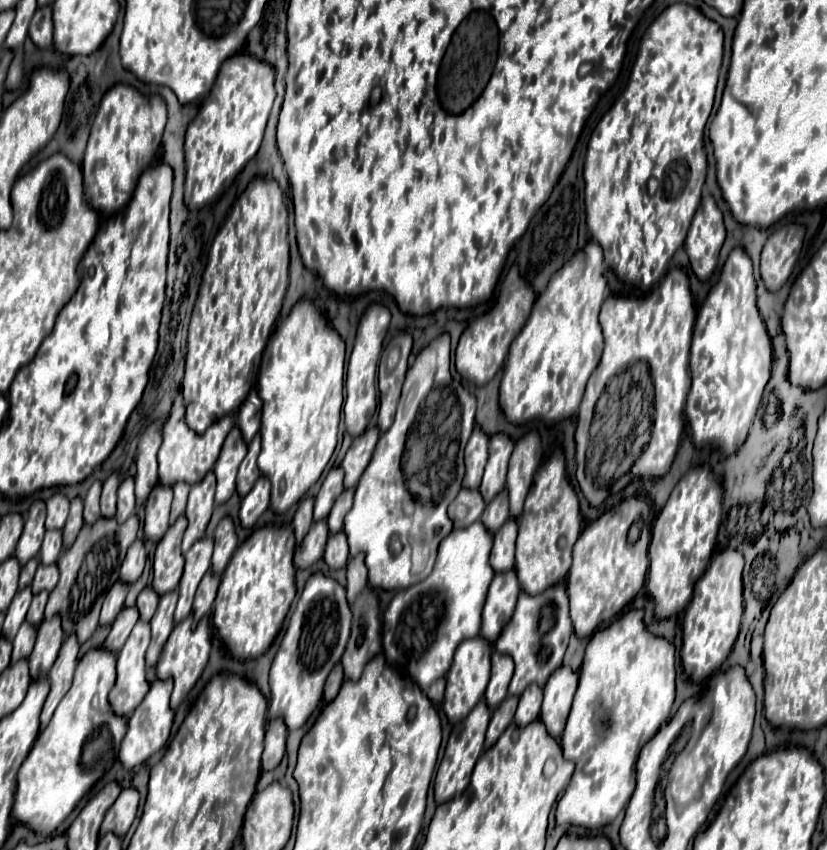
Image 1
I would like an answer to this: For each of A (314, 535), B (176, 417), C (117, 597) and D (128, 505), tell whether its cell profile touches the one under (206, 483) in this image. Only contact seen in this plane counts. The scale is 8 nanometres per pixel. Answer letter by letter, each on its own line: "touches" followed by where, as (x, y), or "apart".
A: apart
B: touches (202, 477)
C: apart
D: apart

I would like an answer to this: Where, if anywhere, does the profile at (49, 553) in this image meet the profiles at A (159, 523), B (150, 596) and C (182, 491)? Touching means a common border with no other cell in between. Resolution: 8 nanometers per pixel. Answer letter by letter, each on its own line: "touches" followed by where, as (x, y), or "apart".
A: apart
B: apart
C: apart

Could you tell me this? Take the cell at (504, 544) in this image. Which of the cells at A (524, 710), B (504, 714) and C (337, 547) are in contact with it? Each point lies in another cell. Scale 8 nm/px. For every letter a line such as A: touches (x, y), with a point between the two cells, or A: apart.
A: apart
B: apart
C: apart

